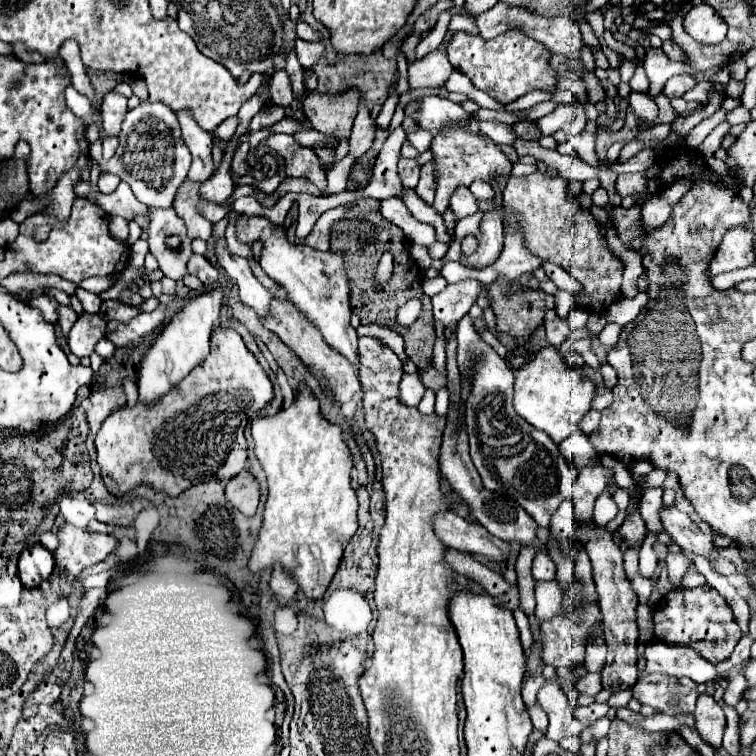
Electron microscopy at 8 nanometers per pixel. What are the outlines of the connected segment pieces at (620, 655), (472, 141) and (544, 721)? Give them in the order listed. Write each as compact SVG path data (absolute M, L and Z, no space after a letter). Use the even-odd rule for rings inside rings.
M580 528L580 538L584 542L584 548L590 556L592 570L594 570L594 584L600 600L600 610L602 610L602 628L604 628L604 638L608 646L608 656L606 664L600 670L602 674L602 686L606 690L624 690L632 688L632 684L638 678L638 626L636 626L636 604L638 598L634 590L630 588L630 582L626 578L626 572L622 568L622 552L618 542L612 538L612 534L596 534L596 528Z
M456 124L456 126L444 126L438 130L438 134L432 140L430 152L434 156L434 172L436 172L436 200L432 208L442 216L450 204L450 196L458 186L470 188L472 182L492 182L498 176L510 176L512 162L502 152L500 144L492 142L488 136L474 132L470 124Z
M534 706L534 708L530 708L528 712L530 712L530 718L532 718L534 728L544 734L546 728L548 728L548 716L546 716L546 712L544 712L540 706Z

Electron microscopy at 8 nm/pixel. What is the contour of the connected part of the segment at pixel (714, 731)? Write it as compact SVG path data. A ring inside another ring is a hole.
M708 694L698 696L694 720L696 720L696 730L700 738L718 750L722 746L726 716L724 716L724 710L718 706L718 702L712 696Z

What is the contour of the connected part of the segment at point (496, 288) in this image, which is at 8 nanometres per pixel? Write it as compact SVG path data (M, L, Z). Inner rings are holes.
M500 280L488 288L488 296L492 300L492 308L498 318L498 330L510 332L516 338L518 348L514 352L508 352L510 362L514 368L520 368L524 364L524 346L522 340L528 340L532 332L544 322L546 310L554 310L556 302L554 296L542 292L542 290L524 290L520 296L512 296L512 300L504 300L504 284L506 280Z

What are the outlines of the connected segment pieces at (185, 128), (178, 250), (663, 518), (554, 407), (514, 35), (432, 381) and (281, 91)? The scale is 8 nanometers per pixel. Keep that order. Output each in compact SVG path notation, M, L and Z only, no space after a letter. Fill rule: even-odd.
M178 110L176 112L180 128L182 128L182 138L190 148L192 154L192 166L188 172L190 180L204 182L214 174L214 164L212 164L212 136L196 124L196 120L190 116L188 110Z
M150 210L150 226L148 226L148 242L150 252L156 256L160 270L164 276L174 278L176 282L188 276L188 260L192 256L190 238L186 234L184 222L170 210Z
M664 506L660 508L660 522L664 532L674 538L682 550L712 558L712 534L704 534L686 512L678 510L676 506Z
M546 346L534 356L528 364L524 364L520 370L516 370L516 382L514 382L514 410L524 418L530 426L540 428L546 432L556 444L566 440L572 430L578 426L582 416L590 410L590 400L594 398L594 384L586 380L578 370L564 364L564 360L558 356L558 352L552 346Z
M508 30L492 40L484 40L478 34L456 32L448 42L448 60L454 70L466 74L470 82L492 96L494 100L508 104L532 90L554 90L556 72L548 66L550 52L540 42L524 36L522 32Z
M428 366L426 370L422 370L422 372L420 372L420 378L422 378L424 386L426 386L426 388L430 388L430 390L438 390L438 388L446 386L446 376L436 374L430 366Z
M286 70L274 74L272 86L270 86L270 98L272 98L272 104L278 104L278 106L290 106L290 102L294 100L290 78Z

